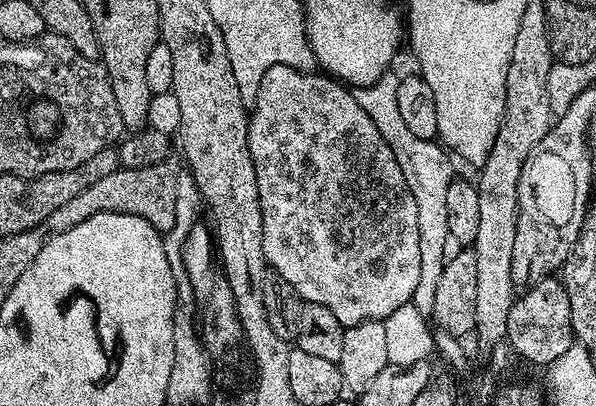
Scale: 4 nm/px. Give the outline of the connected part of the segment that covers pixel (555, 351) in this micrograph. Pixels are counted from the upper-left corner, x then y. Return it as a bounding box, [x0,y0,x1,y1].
[506,276,574,368]

